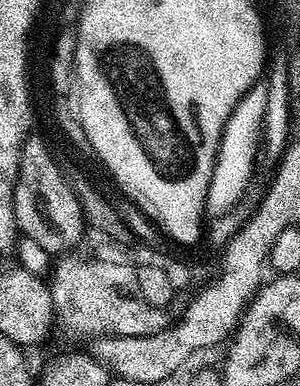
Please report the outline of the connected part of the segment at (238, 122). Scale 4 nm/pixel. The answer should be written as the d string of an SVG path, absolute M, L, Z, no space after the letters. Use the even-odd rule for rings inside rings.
M265 78L258 79L255 85L241 97L239 104L236 105L228 118L224 134L221 137L211 184L208 186L208 198L205 201L205 211L208 217L225 216L245 192L253 172L255 154L258 155L259 152L267 94L269 94L267 80Z

